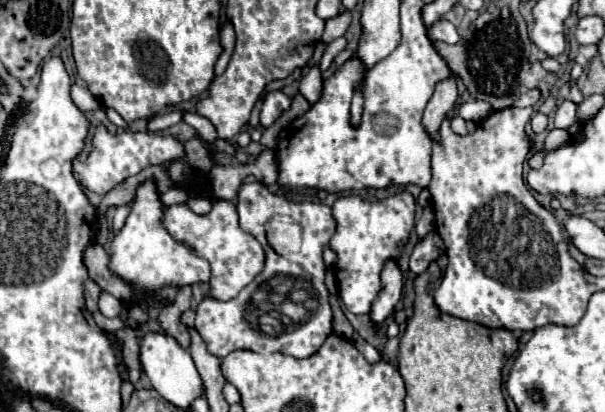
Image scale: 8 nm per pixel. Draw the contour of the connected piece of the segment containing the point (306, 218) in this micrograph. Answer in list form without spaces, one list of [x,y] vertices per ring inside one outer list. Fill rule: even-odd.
[[[243,184],[237,194],[237,214],[241,230],[253,234],[263,250],[265,250],[265,268],[255,276],[251,284],[247,284],[235,298],[231,300],[217,300],[209,292],[205,292],[195,318],[195,328],[207,342],[207,350],[219,358],[225,358],[229,352],[245,348],[259,354],[273,354],[273,352],[285,352],[289,346],[289,356],[295,358],[307,358],[309,354],[315,354],[325,342],[329,330],[331,330],[331,306],[329,306],[329,292],[325,288],[325,262],[323,262],[323,248],[329,244],[333,232],[335,232],[335,220],[331,216],[331,208],[321,202],[291,202],[281,194],[273,194],[267,190],[265,184]],[[273,214],[289,214],[293,220],[297,220],[303,226],[303,244],[299,254],[289,256],[277,256],[267,240],[265,240],[265,224]]]

